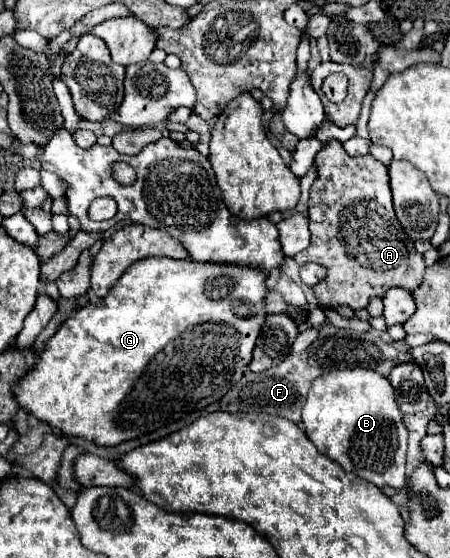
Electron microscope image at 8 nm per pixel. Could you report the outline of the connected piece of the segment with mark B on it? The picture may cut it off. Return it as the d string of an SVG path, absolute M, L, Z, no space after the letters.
M354 368L354 370L334 370L330 374L322 374L310 386L306 404L302 408L302 422L306 436L314 442L320 454L336 460L346 472L354 472L360 478L382 486L392 486L396 490L406 486L406 438L408 430L402 420L402 412L396 404L394 388L386 376L368 370L368 368Z

